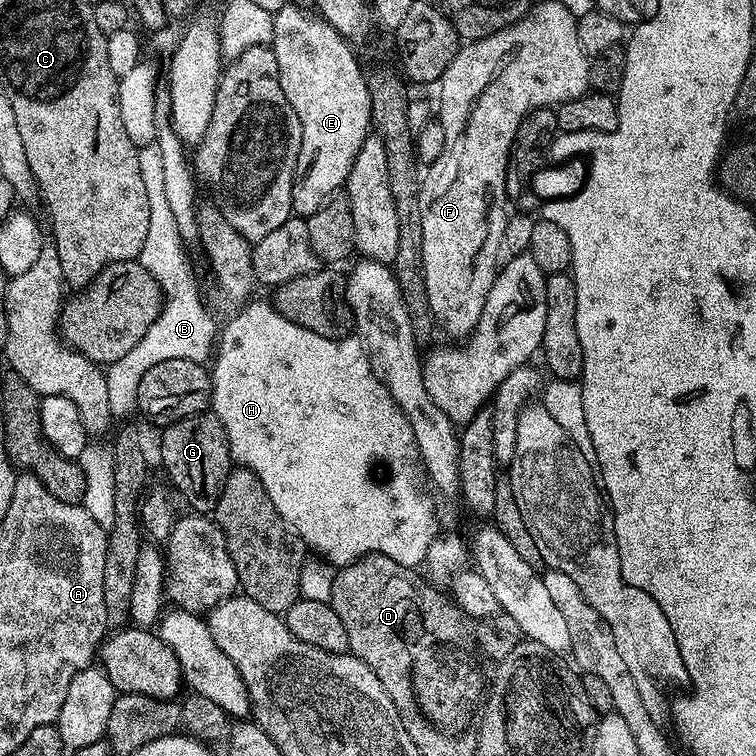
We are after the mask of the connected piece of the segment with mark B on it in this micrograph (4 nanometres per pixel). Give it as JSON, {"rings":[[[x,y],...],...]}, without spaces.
{"rings":[[[149,194],[150,227],[146,232],[146,241],[137,256],[140,265],[155,278],[161,289],[163,304],[158,318],[151,323],[150,329],[142,336],[137,346],[124,354],[118,362],[107,367],[106,388],[110,394],[110,410],[113,417],[128,416],[137,411],[138,385],[143,374],[153,366],[166,361],[198,361],[205,363],[212,354],[218,326],[206,312],[201,302],[188,297],[188,286],[196,282],[194,268],[184,250],[184,238],[177,228],[175,216],[170,210],[166,196]]]}

